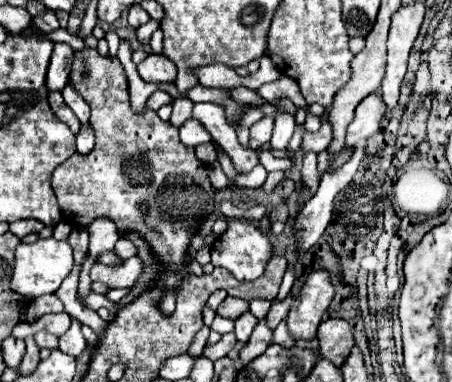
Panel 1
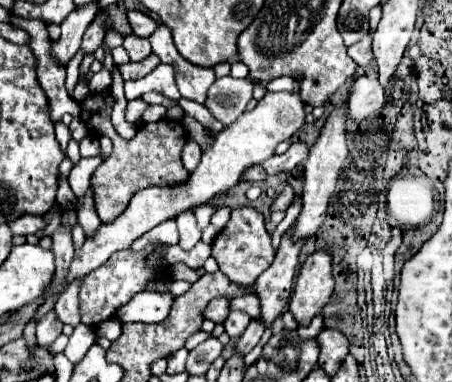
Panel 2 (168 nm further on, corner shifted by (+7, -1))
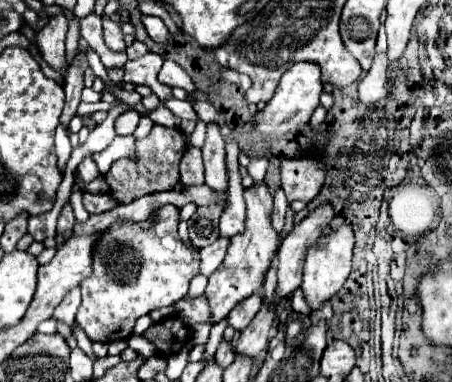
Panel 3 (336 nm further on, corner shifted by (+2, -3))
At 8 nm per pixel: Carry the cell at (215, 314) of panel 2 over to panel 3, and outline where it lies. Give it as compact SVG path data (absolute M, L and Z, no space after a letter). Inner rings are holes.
M204 296L182 298L174 306L174 316L178 316L178 320L182 320L182 324L186 324L186 326L198 324L198 322L208 322L210 320L210 306Z

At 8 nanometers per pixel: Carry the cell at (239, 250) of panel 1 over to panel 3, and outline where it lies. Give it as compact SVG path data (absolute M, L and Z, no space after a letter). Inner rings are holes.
M262 180L260 184L250 186L244 192L244 200L246 200L246 232L232 238L224 262L210 276L208 286L204 290L204 296L210 304L210 324L218 324L220 320L224 320L228 316L230 308L234 308L240 300L248 298L250 294L254 294L262 288L262 278L264 278L264 274L276 254L278 242L280 242L278 234L274 232L274 228L270 224L272 194L268 192L266 182Z

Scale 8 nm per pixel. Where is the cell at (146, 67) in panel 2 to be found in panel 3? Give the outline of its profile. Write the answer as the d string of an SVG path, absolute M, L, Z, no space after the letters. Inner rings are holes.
M148 52L146 56L138 60L128 60L124 66L124 82L148 86L158 98L170 98L172 96L171 88L158 82L156 78L162 64L164 64L164 58L154 52Z

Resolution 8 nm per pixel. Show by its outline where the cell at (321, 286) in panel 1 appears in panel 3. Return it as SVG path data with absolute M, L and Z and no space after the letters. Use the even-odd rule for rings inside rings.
M342 224L338 230L320 236L314 246L308 248L306 252L306 262L304 262L304 298L310 304L310 308L320 308L324 300L330 300L346 282L352 266L352 248L354 248L354 232L348 224Z

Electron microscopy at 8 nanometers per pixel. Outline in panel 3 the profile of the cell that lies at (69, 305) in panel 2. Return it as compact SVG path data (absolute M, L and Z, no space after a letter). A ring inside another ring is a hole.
M78 328L78 332L74 334L76 336L76 340L78 340L78 348L84 352L84 354L88 354L90 356L90 360L96 360L96 356L94 356L94 352L92 352L92 342L88 340L88 336Z

